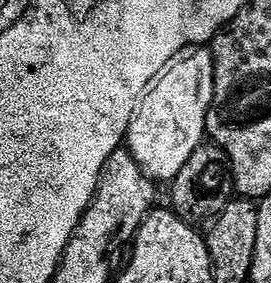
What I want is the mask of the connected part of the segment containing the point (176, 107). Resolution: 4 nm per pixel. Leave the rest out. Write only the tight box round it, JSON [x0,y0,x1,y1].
[126,46,214,182]

